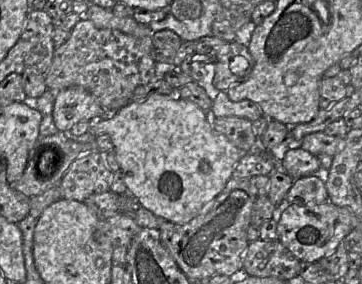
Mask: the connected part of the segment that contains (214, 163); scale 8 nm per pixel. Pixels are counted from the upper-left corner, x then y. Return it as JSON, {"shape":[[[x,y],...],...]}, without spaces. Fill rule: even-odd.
{"shape":[[[162,94],[151,95],[143,101],[130,101],[111,114],[104,115],[98,119],[98,130],[109,135],[112,140],[128,192],[158,217],[177,224],[185,224],[211,210],[211,204],[224,190],[232,178],[235,165],[246,153],[264,152],[274,161],[276,169],[280,168],[280,161],[288,150],[300,148],[300,141],[288,134],[270,151],[262,149],[260,145],[249,152],[242,151],[212,127],[206,112],[198,105],[183,98],[175,100]],[[203,161],[208,163],[208,171],[201,170]]]}

